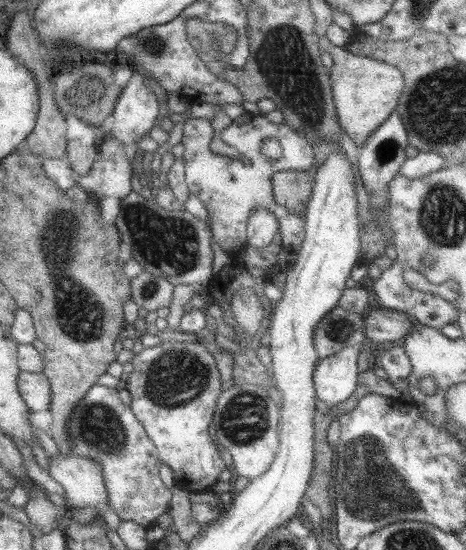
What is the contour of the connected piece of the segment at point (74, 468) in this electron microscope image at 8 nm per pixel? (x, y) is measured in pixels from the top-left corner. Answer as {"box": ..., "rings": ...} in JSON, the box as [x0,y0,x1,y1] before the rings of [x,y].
{"box":[47,453,121,531],"rings":[[[58,453],[55,458],[51,460],[48,459],[47,466],[51,478],[63,488],[65,493],[64,504],[69,509],[93,506],[93,508],[97,509],[98,514],[104,518],[106,526],[116,531],[121,520],[119,520],[119,517],[110,510],[110,506],[108,505],[104,484],[102,484],[102,468],[100,468],[98,462],[94,462],[94,460],[89,460],[88,458],[83,458],[73,453],[69,453],[68,455]]]}

